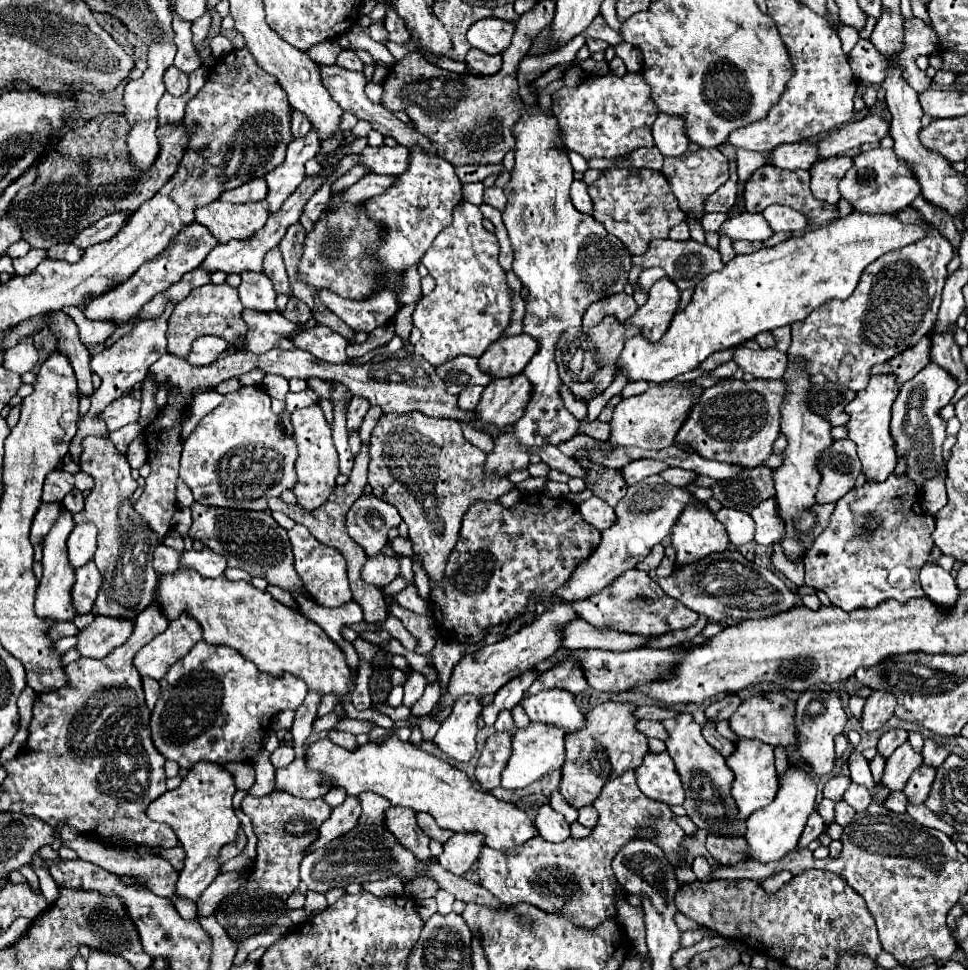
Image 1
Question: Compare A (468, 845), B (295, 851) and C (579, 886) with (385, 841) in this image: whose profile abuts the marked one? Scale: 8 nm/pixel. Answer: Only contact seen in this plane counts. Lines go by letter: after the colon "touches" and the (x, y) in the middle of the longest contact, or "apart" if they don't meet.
A: touches (447, 869)
B: touches (299, 867)
C: touches (493, 894)

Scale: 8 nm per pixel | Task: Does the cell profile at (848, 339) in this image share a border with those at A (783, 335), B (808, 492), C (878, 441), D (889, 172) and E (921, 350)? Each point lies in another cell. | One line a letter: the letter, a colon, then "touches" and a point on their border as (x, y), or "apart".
A: touches (791, 338)
B: touches (802, 364)
C: touches (866, 386)
D: touches (902, 208)
E: touches (898, 353)

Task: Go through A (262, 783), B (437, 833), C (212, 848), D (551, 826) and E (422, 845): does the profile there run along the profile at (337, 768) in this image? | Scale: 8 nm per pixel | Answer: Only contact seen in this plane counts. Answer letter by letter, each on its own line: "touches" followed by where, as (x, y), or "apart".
A: apart
B: touches (436, 821)
C: apart
D: touches (536, 827)
E: touches (404, 806)

